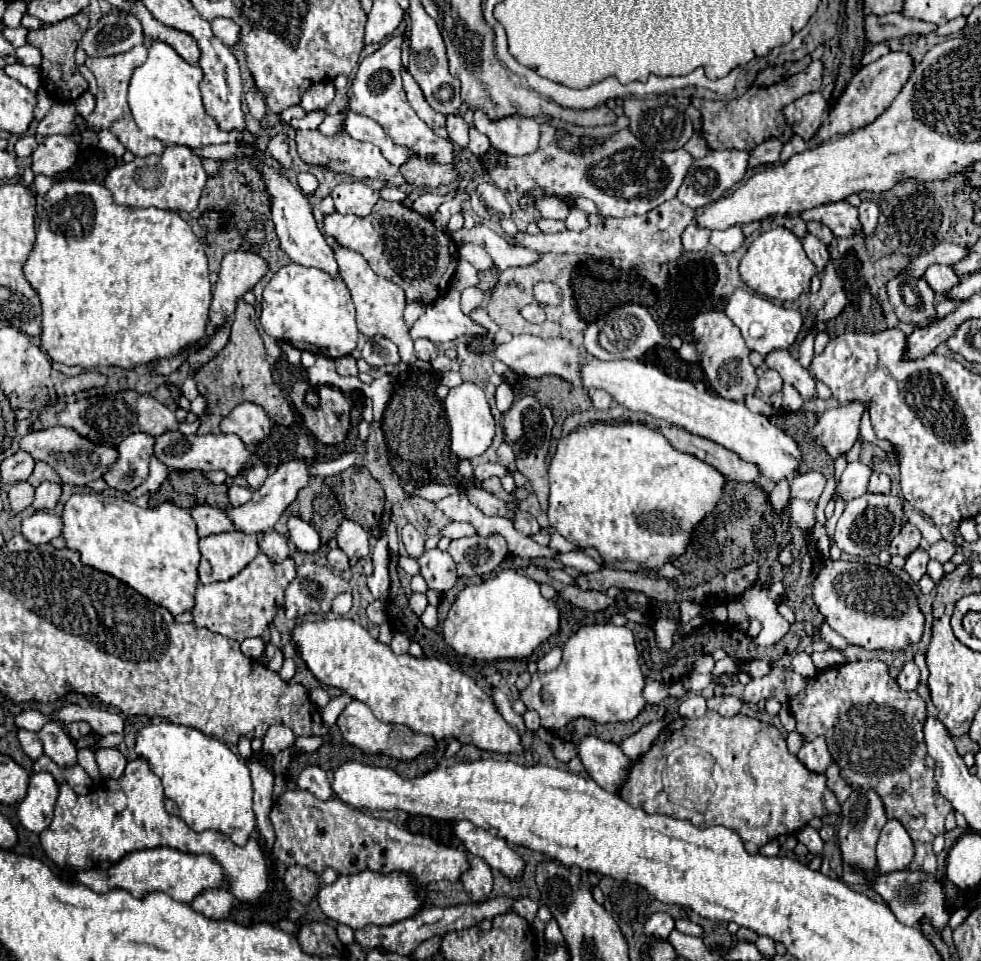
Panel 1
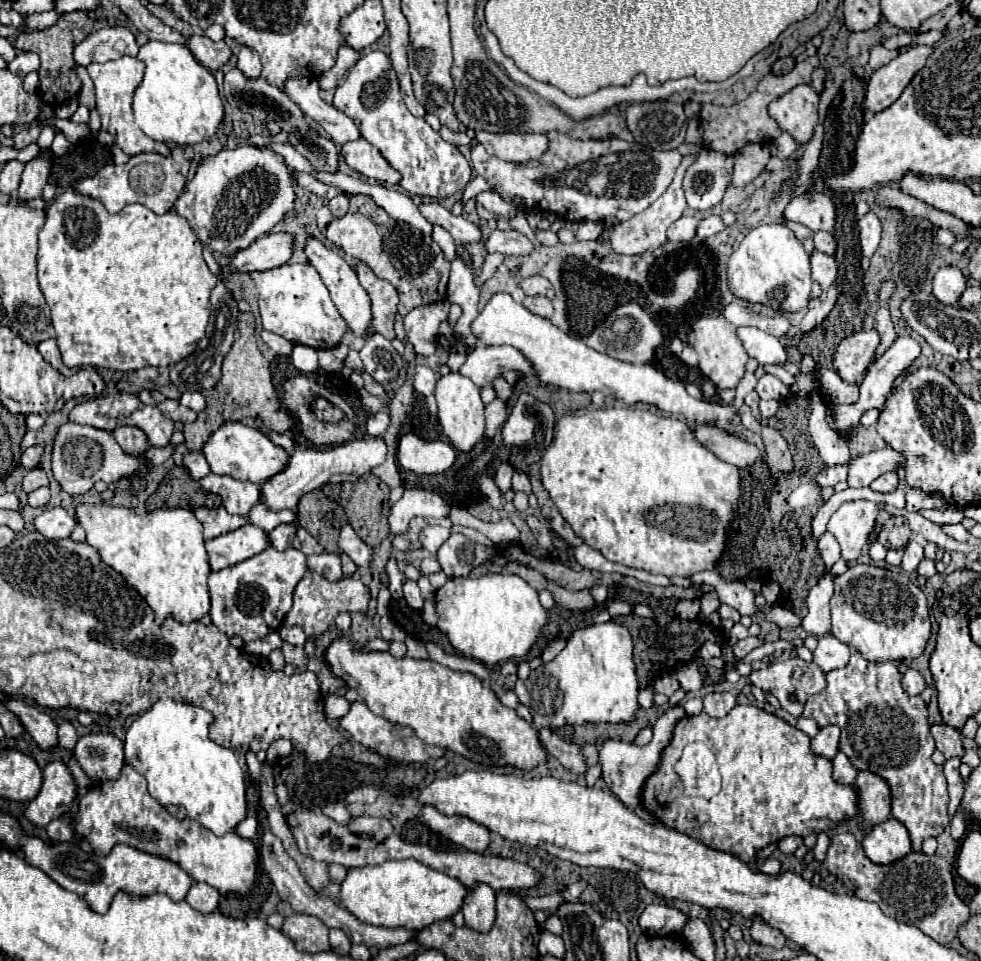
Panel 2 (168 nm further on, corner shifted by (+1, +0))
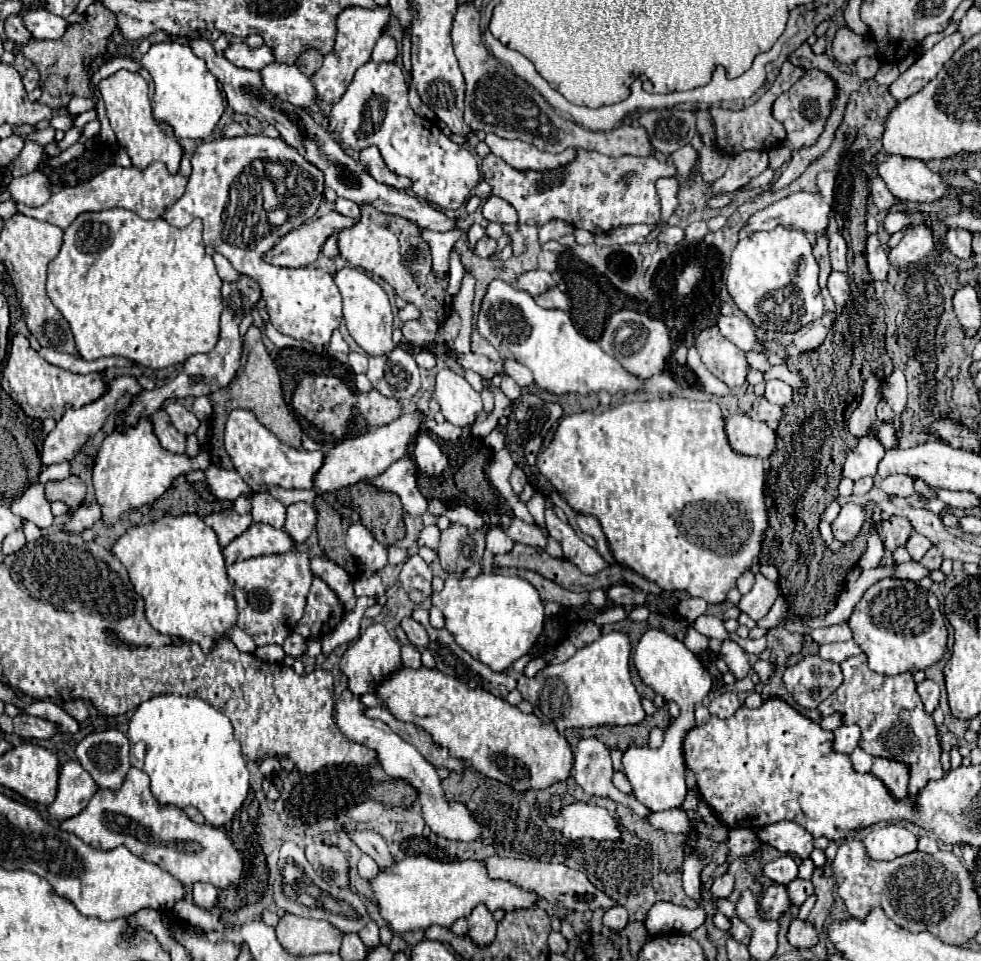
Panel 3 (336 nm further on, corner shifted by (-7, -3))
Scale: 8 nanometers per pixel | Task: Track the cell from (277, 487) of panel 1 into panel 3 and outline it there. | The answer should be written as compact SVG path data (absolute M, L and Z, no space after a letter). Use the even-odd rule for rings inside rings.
M420 411L400 415L396 421L388 423L388 425L372 429L366 435L360 435L360 437L344 439L338 445L326 449L324 463L318 469L318 473L314 475L312 491L316 491L320 495L320 493L326 493L326 491L336 491L336 489L342 489L342 487L348 487L348 485L356 485L360 481L372 481L374 477L382 475L394 461L398 461L406 455L408 445L414 439L414 433L424 429L420 417L422 417Z

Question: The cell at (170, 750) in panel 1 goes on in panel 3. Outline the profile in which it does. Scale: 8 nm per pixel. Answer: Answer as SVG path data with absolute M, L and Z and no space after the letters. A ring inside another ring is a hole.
M158 695L154 699L144 701L136 713L130 719L128 729L130 739L130 763L132 767L142 769L152 785L152 795L162 805L174 805L174 807L196 807L208 825L214 827L228 827L236 813L240 811L244 799L248 797L248 769L246 761L240 753L240 743L234 737L232 723L226 715L222 715L218 709L210 707L198 697L182 697L182 695Z

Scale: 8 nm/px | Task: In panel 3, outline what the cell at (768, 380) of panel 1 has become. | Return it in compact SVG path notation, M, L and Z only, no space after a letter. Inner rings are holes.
M770 379L770 381L766 381L766 393L764 393L764 397L770 403L774 403L774 405L784 407L784 405L790 405L792 403L792 389L784 381Z

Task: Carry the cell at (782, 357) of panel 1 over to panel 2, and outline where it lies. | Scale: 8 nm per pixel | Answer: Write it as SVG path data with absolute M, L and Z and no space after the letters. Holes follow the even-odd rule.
M738 326L736 336L742 342L744 350L750 358L758 360L760 364L784 364L786 362L786 348L778 342L776 336L762 332L754 326Z

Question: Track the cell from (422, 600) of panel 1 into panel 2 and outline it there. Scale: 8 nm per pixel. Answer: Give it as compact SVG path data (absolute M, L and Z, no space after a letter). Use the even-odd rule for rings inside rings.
M406 580L404 582L404 598L406 598L406 602L408 602L408 606L410 608L414 608L414 610L420 610L422 608L422 594L420 594L420 588L418 588L418 584L414 582L414 580Z

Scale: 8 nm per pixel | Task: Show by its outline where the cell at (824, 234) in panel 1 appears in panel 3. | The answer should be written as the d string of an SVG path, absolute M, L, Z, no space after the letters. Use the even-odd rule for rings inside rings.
M830 233L830 261L832 269L846 273L846 241L840 233Z

